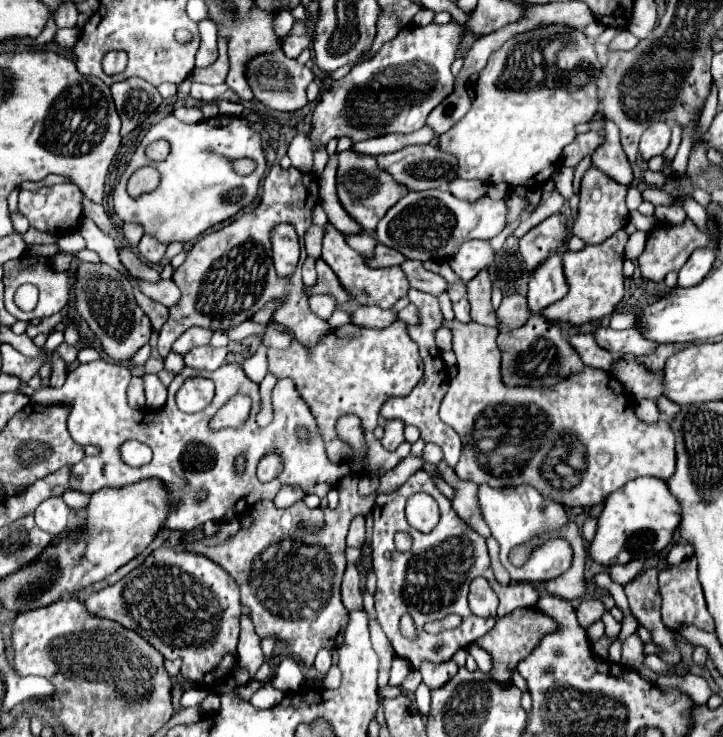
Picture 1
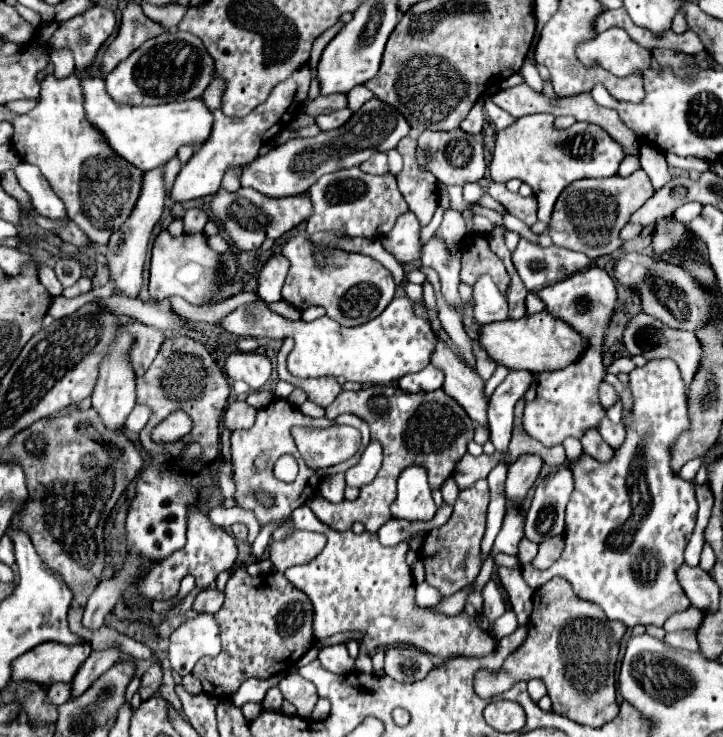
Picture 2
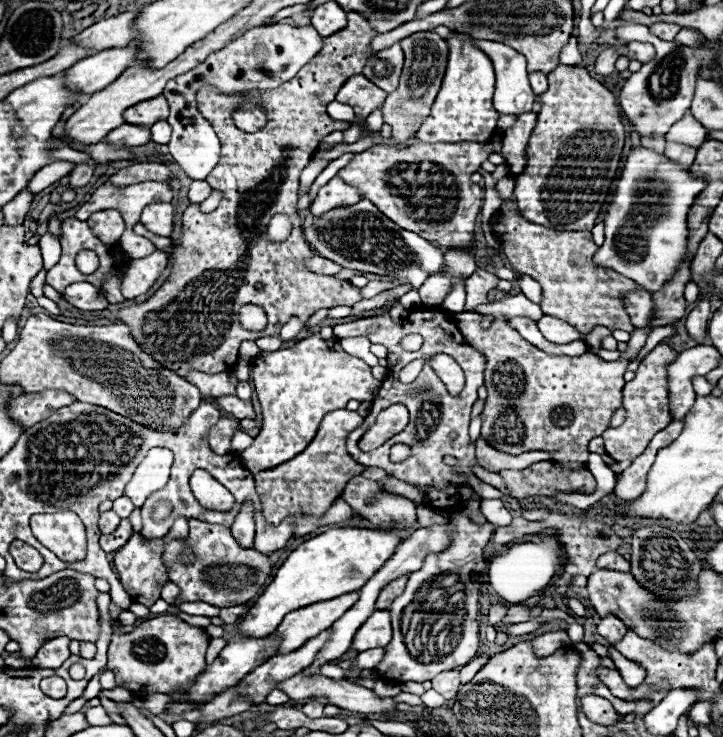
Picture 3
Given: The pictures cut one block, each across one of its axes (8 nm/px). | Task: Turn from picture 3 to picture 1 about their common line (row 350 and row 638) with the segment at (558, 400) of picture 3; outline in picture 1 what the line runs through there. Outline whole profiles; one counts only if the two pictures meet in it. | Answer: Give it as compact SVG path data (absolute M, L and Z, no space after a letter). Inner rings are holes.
M516 608L516 612L510 612L508 616L496 620L492 632L478 640L478 644L492 656L492 678L500 680L500 684L512 684L512 672L516 672L516 664L524 660L524 656L528 656L532 648L536 648L536 644L540 644L540 638L552 632L558 632L556 620L544 616L538 608ZM636 634L622 640L622 664L626 664L632 670L640 670L640 668L644 668L642 660L644 660L642 640Z

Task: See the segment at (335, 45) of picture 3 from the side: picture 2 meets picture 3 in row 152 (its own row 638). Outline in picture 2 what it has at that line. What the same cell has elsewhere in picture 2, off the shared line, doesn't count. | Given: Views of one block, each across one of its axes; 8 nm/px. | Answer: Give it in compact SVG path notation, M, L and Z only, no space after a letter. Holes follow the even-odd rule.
M236 568L232 572L228 584L226 584L224 596L226 596L226 600L224 600L222 608L214 614L216 622L220 624L222 652L214 658L200 660L192 670L192 676L202 682L204 692L214 696L214 698L232 696L240 688L240 684L248 678L266 680L270 676L284 674L286 670L290 670L296 664L296 660L302 654L308 652L308 648L314 642L314 636L312 636L312 604L308 604L308 596L304 596L304 592L300 592L298 588L292 588L292 584L288 584L284 574L268 572L268 574L250 576L246 572L246 568Z

